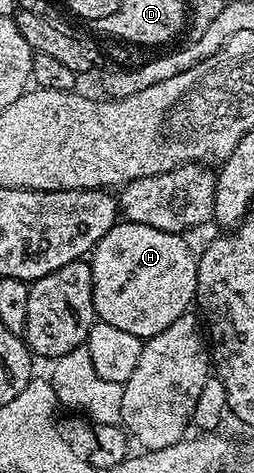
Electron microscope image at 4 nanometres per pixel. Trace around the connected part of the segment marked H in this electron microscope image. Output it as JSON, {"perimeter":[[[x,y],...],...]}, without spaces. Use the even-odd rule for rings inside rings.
{"perimeter":[[[126,220],[116,221],[115,226],[109,228],[109,232],[105,232],[105,236],[101,236],[101,240],[95,245],[94,250],[89,255],[91,271],[93,272],[93,304],[95,305],[96,319],[105,324],[113,325],[115,328],[121,328],[122,331],[129,332],[132,336],[146,340],[157,336],[157,332],[165,332],[165,328],[169,328],[169,324],[173,324],[173,320],[177,320],[181,315],[188,313],[192,309],[195,300],[199,263],[196,251],[191,251],[191,246],[185,239],[186,237],[183,234],[161,232],[161,228],[149,228],[149,224],[137,224],[136,222]]]}

